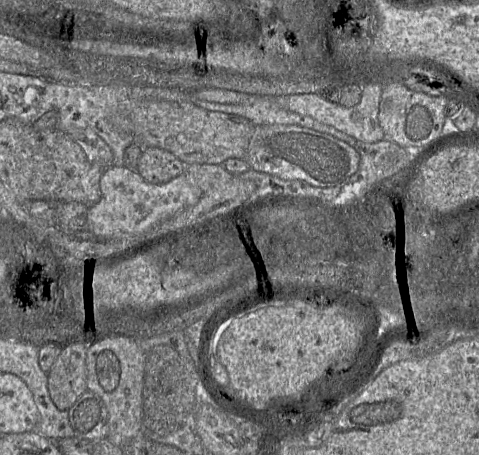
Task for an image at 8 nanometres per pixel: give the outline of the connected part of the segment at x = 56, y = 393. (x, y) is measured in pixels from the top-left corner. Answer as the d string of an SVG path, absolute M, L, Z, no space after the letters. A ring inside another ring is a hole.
M74 342L62 350L47 373L51 400L61 411L68 411L88 391L86 352L88 344Z

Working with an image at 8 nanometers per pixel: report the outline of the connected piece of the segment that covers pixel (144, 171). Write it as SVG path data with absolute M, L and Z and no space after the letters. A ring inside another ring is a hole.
M147 147L142 152L136 170L149 183L163 184L181 175L186 164L171 152L158 147Z

